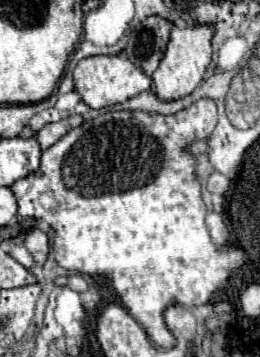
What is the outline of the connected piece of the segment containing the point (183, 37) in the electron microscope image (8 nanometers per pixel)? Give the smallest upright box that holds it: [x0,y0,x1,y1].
[151,23,215,101]

